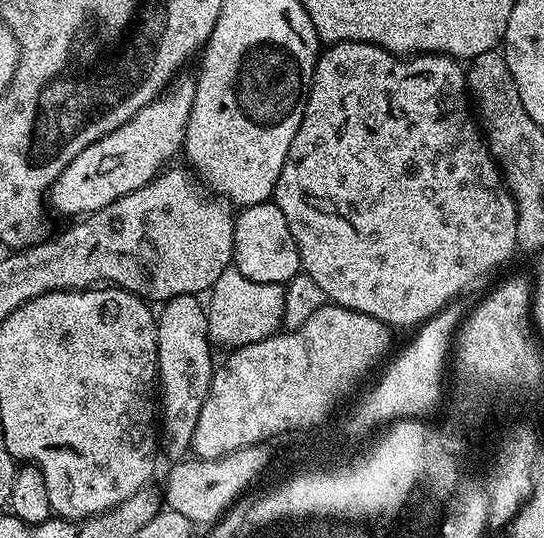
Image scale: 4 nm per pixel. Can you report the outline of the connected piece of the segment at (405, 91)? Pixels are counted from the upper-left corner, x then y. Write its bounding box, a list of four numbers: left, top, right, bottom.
[272,42,518,328]

